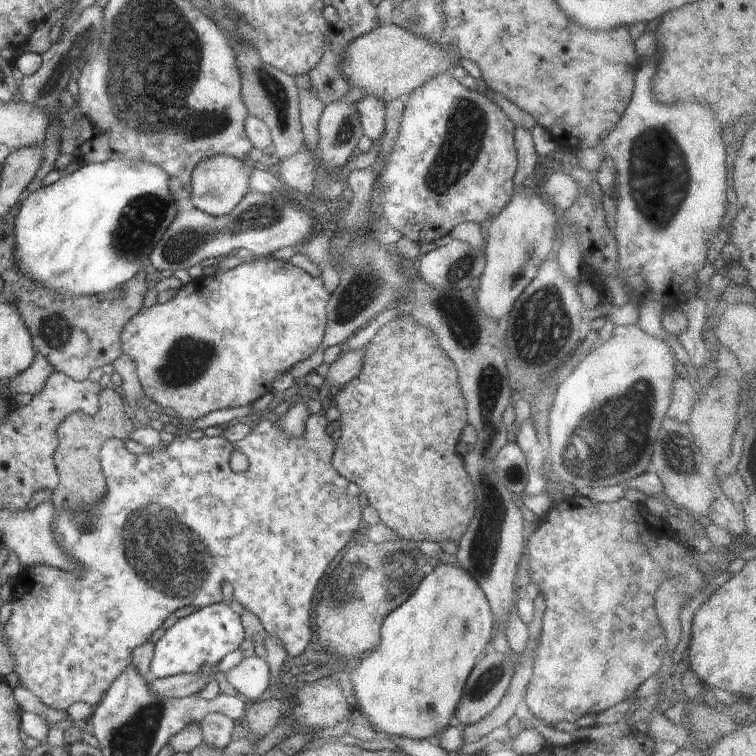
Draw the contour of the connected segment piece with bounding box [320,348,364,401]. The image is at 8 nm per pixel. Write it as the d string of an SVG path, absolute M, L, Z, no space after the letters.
M364 348L360 351L343 350L328 369L325 376L323 389L320 389L324 394L324 400L327 401L332 394L341 386L347 385L361 369L361 354Z

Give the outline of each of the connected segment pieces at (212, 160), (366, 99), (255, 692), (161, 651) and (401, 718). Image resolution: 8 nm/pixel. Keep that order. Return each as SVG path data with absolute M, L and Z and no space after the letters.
M220 153L202 159L191 174L191 198L194 206L213 217L221 217L230 212L250 190L249 176L253 166L249 161Z
M372 95L363 96L356 104L363 134L377 144L385 126L385 108L388 104Z
M253 655L244 657L236 667L225 674L224 680L237 690L241 698L251 703L267 690L270 670L265 659Z
M223 601L201 609L186 610L156 642L150 672L156 679L181 674L195 675L204 666L217 666L226 654L238 650L244 639L245 630L240 615Z
M440 562L419 582L414 594L410 596L408 600L405 600L388 616L385 616L380 629L381 641L379 647L368 656L364 656L364 658L359 660L360 665L357 668L354 670L347 670L350 676L351 685L353 686L353 693L358 703L359 711L362 711L363 715L367 716L369 725L372 726L381 737L390 736L391 738L391 736L401 736L408 739L418 740L428 738L433 739L434 735L442 731L443 728L455 724L453 714L457 711L464 683L477 661L490 649L494 637L494 626L495 622L491 608L484 596L484 591L480 588L480 585L476 580L474 580L466 570L458 566L458 564L444 564Z

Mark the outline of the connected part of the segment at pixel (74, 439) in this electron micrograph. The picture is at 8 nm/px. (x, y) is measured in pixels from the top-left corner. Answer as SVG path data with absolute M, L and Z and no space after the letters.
M110 387L99 392L99 409L96 414L72 413L62 420L56 429L57 447L53 454L59 483L49 498L56 509L72 507L80 510L86 505L97 503L105 495L107 484L100 464L100 447L110 437L125 441L134 429L134 422L124 410L120 390Z

